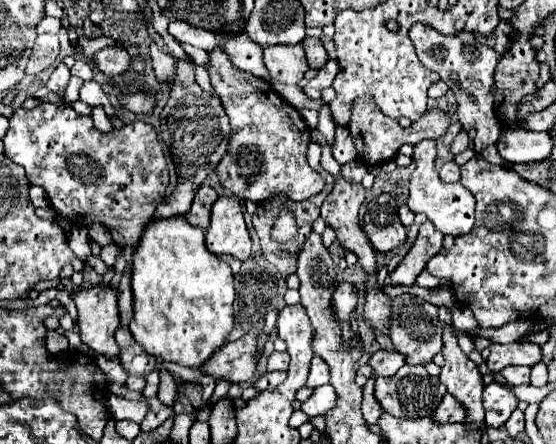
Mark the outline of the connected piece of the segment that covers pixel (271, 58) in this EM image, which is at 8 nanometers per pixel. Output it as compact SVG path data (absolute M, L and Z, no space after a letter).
M269 46L265 50L265 66L271 80L285 84L299 84L307 72L307 60L303 58L303 48L299 46Z

